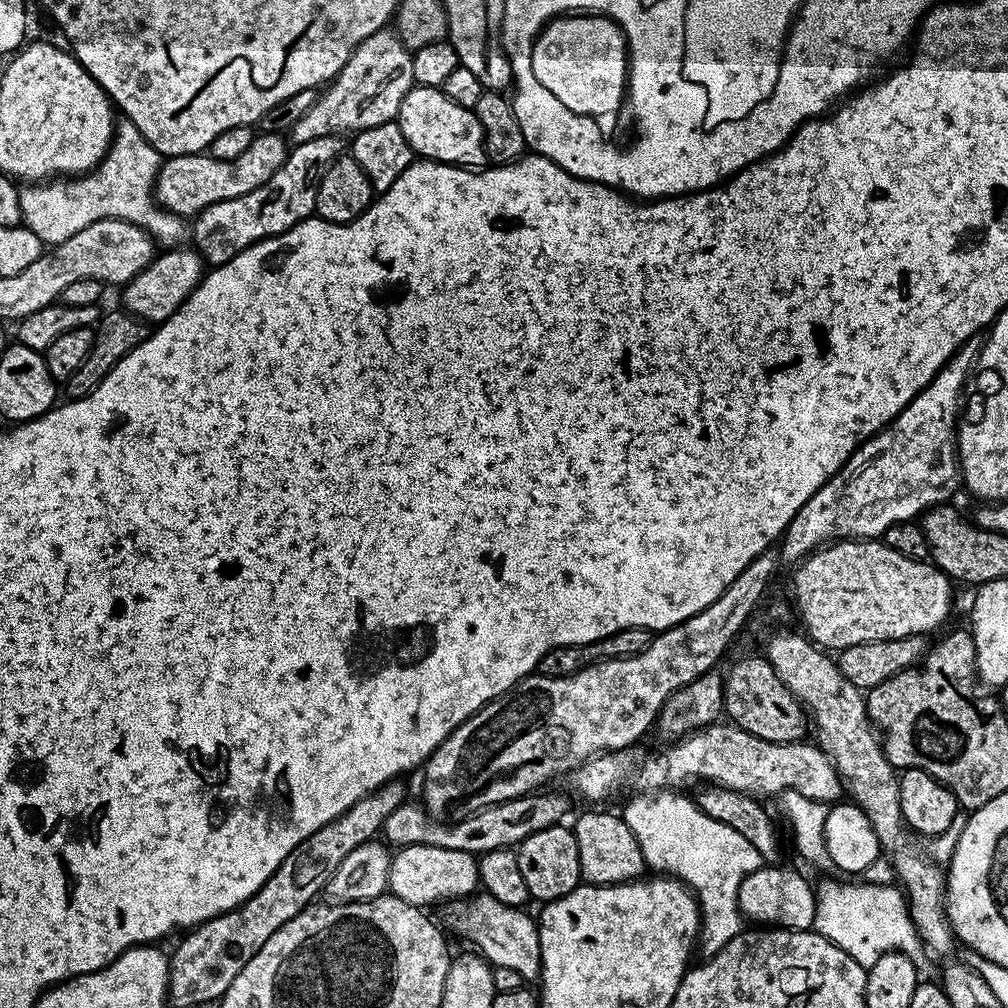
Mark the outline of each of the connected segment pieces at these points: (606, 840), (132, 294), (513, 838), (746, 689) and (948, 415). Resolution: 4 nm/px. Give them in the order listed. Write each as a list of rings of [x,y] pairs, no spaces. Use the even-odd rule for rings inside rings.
[[[584,812],[574,823],[576,841],[578,842],[578,862],[580,878],[586,884],[626,884],[630,880],[643,877],[646,865],[642,858],[642,846],[638,846],[638,838],[626,826],[623,815],[612,812]]]
[[[177,246],[161,251],[133,280],[123,285],[123,307],[133,316],[145,322],[169,320],[188,300],[188,296],[200,285],[206,272],[206,264],[195,247]]]
[[[548,790],[519,796],[501,804],[489,804],[487,808],[481,808],[473,816],[465,816],[462,820],[451,822],[434,820],[419,803],[405,802],[398,806],[398,810],[394,810],[394,814],[390,814],[390,818],[386,818],[382,836],[392,846],[429,844],[442,846],[446,850],[466,850],[473,854],[512,848],[530,838],[530,834],[538,834],[538,830],[546,830],[565,819],[563,816],[568,812],[567,798],[559,796],[556,792],[544,791]]]
[[[763,655],[744,656],[729,666],[724,676],[724,712],[727,719],[742,730],[754,734],[758,738],[766,738],[766,742],[794,742],[804,740],[804,724],[806,728],[806,710],[801,706],[791,690],[774,674],[774,666]]]
[[[979,339],[966,341],[948,359],[944,369],[890,421],[888,427],[864,441],[856,453],[810,497],[802,506],[802,510],[794,514],[778,542],[780,559],[785,565],[795,566],[817,548],[823,548],[824,545],[838,540],[870,540],[883,537],[890,526],[903,520],[916,520],[929,508],[951,501],[951,496],[956,491],[961,491],[962,477],[960,457],[956,451],[956,430],[962,415],[962,397],[966,392],[964,379],[967,378],[968,371],[969,376],[973,371],[981,347]]]

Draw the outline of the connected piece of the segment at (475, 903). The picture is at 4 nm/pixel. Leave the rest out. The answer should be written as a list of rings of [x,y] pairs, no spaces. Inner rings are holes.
[[[487,894],[454,900],[445,903],[443,908],[443,923],[448,923],[462,937],[470,940],[471,947],[493,968],[506,966],[509,970],[522,974],[526,982],[539,981],[542,970],[542,946],[540,926],[535,915],[527,916],[524,908],[511,908],[498,902],[498,898]]]

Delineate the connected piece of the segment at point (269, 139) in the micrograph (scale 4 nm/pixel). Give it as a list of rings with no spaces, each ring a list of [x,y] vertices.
[[[266,132],[253,135],[251,146],[233,160],[217,161],[207,154],[165,159],[156,176],[156,203],[178,217],[195,217],[204,208],[230,198],[242,198],[242,194],[250,194],[250,190],[258,190],[258,186],[270,182],[286,162],[289,151],[289,141],[281,133]]]

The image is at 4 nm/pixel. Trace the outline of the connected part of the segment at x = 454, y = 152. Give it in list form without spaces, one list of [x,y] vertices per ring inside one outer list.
[[[412,87],[406,98],[402,98],[398,123],[417,157],[457,166],[480,166],[485,163],[484,135],[475,111],[458,106],[458,102],[450,102],[441,89]]]

